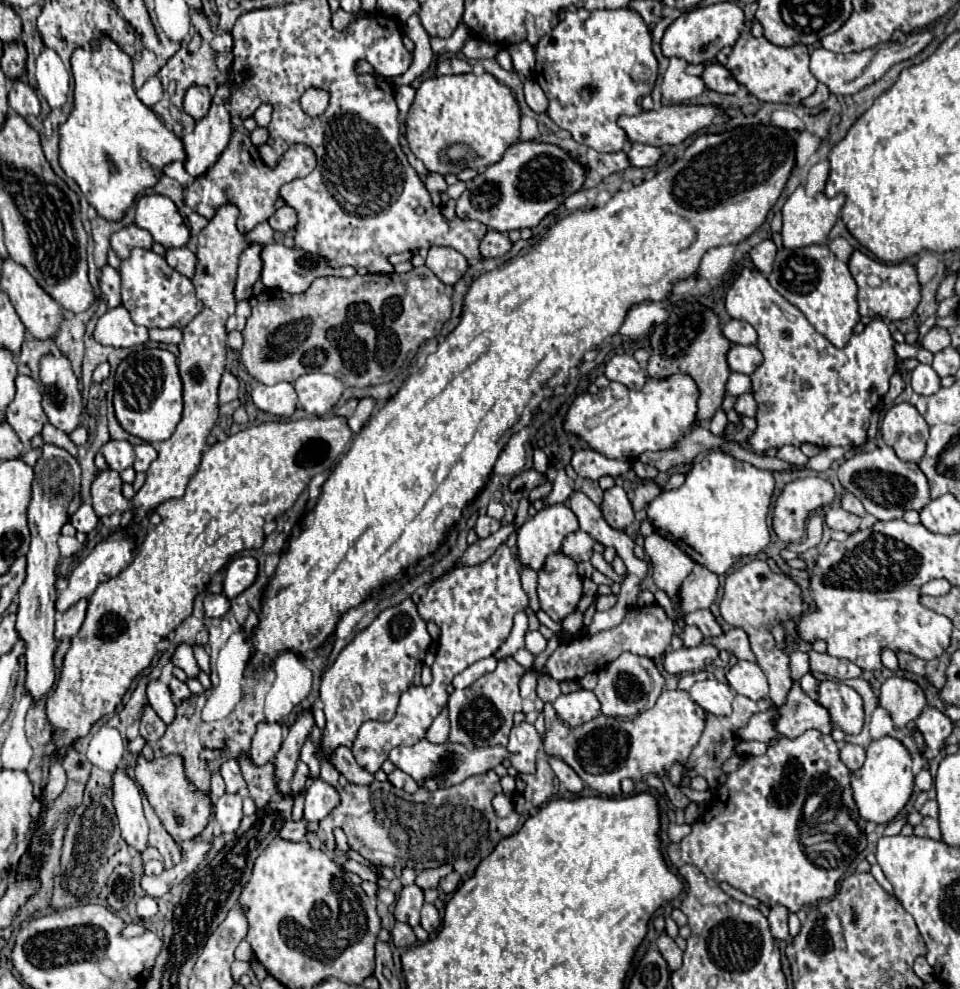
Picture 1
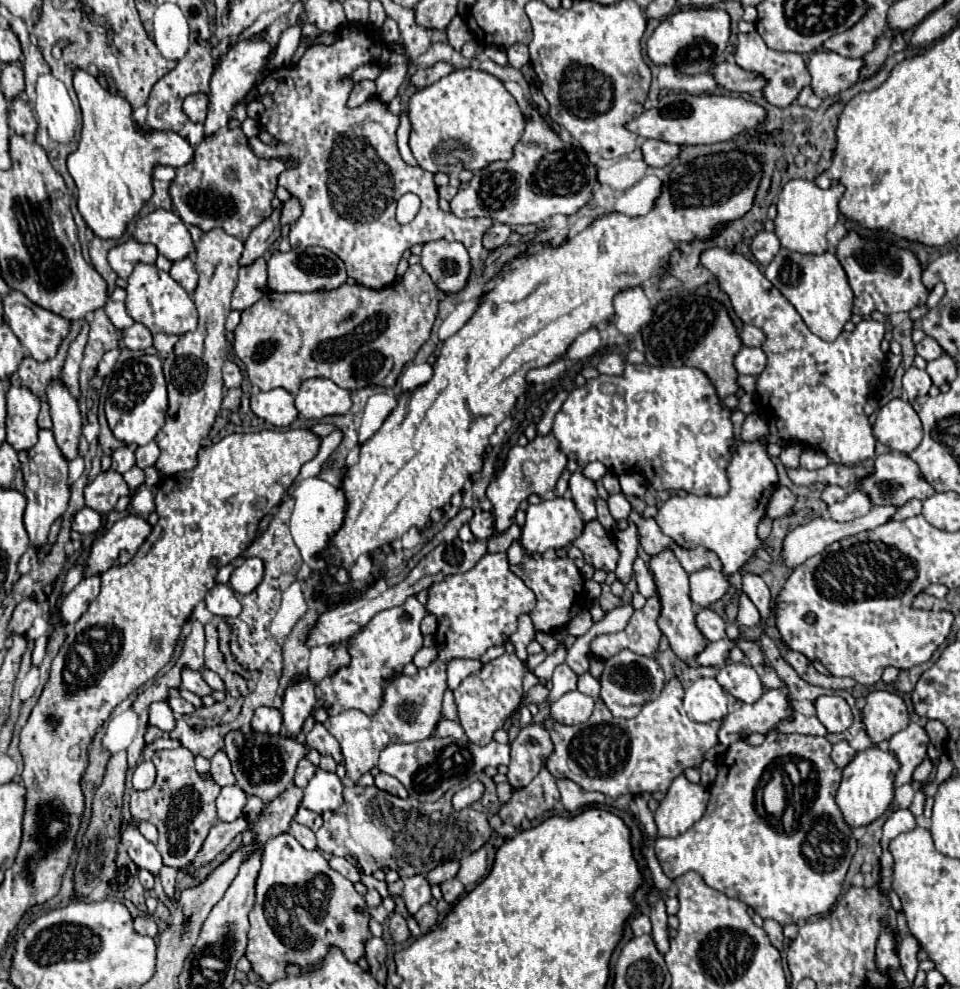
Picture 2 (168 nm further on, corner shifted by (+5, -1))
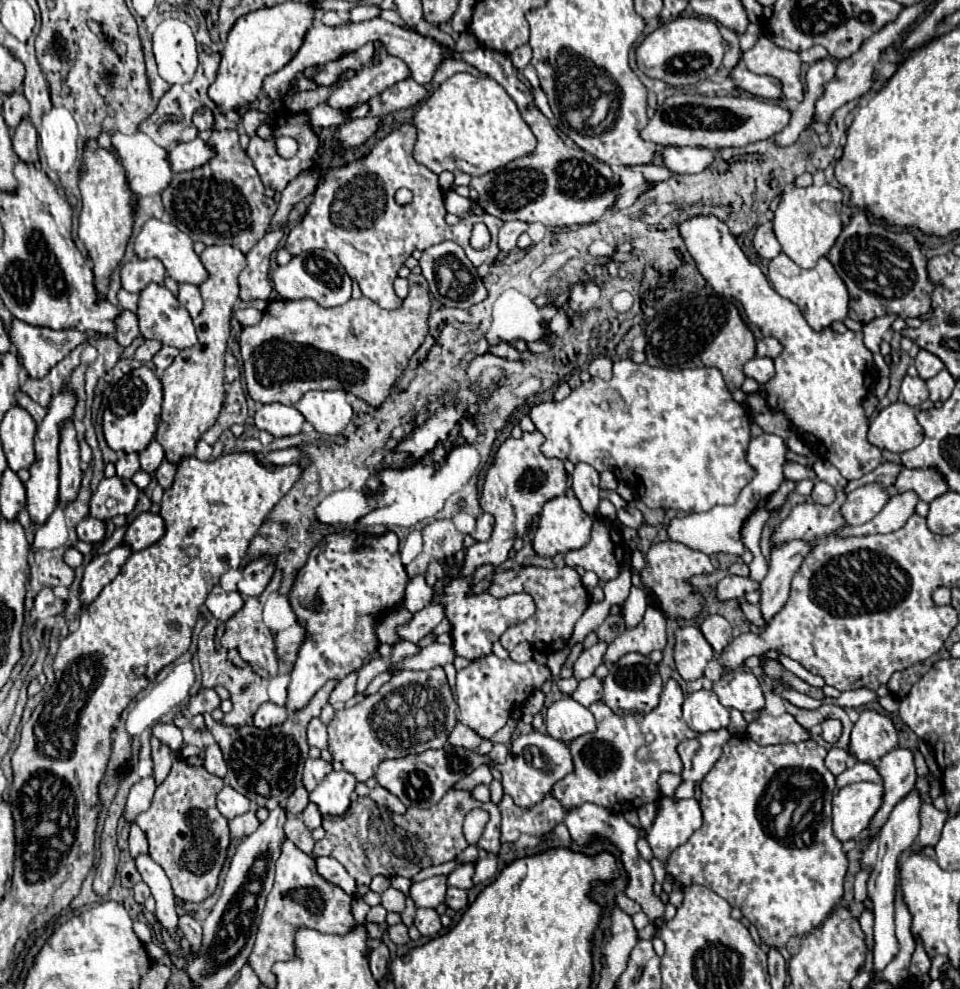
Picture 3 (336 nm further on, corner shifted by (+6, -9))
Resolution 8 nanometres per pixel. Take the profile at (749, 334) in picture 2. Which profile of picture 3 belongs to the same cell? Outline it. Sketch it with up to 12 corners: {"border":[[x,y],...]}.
{"border":[[776,338],[756,340],[756,356],[776,358],[782,346]]}

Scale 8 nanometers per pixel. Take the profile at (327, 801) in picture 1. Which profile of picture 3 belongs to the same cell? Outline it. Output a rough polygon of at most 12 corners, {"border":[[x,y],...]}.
{"border":[[330,772],[310,792],[322,814],[344,814],[356,780]]}

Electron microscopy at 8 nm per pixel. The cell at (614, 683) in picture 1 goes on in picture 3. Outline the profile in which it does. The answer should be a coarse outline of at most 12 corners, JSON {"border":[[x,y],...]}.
{"border":[[624,654],[604,678],[618,716],[658,706],[662,680],[648,656]]}

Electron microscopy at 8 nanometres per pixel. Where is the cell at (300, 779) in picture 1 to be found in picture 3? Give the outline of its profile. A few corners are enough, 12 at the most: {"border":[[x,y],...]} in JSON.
{"border":[[306,760],[302,784],[312,792],[318,782],[332,772],[332,764]]}

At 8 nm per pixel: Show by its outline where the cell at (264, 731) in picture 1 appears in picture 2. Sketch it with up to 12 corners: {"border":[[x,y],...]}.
{"border":[[259,706],[251,720],[255,732],[279,732],[277,708]]}

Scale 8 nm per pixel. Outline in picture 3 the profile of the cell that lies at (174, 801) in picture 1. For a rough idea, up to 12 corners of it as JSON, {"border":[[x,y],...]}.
{"border":[[176,758],[138,814],[176,898],[216,890],[224,780]]}

